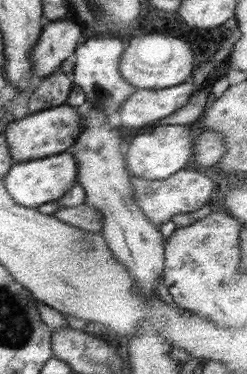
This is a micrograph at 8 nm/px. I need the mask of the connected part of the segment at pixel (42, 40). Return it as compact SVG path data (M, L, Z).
M78 20L44 23L31 60L34 65L34 87L45 76L60 71L61 63L77 50L84 25Z

